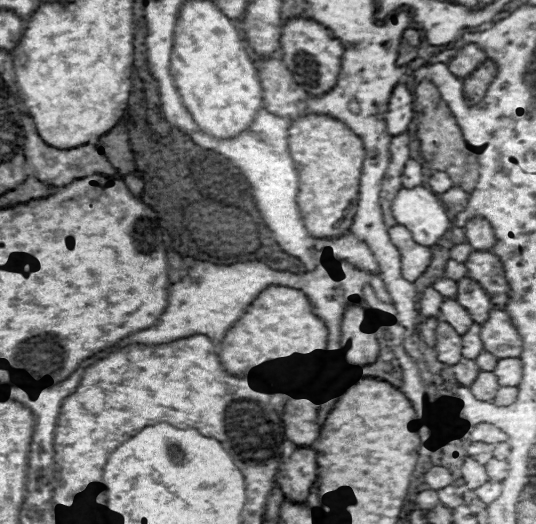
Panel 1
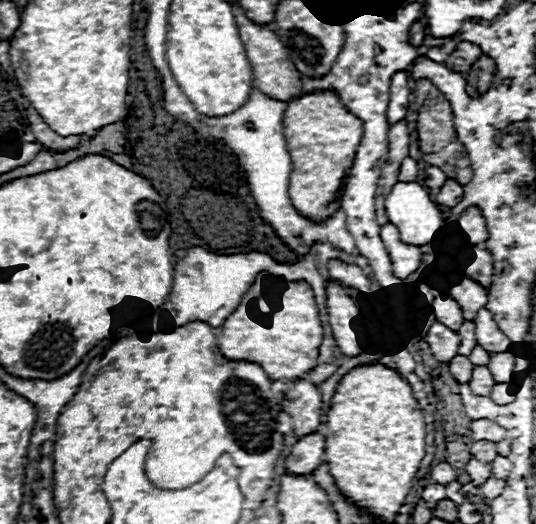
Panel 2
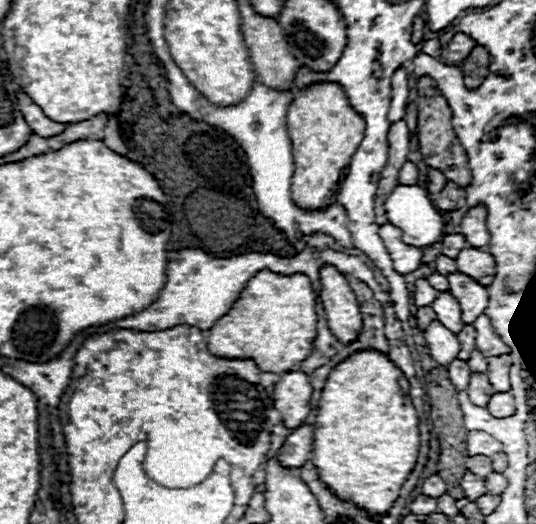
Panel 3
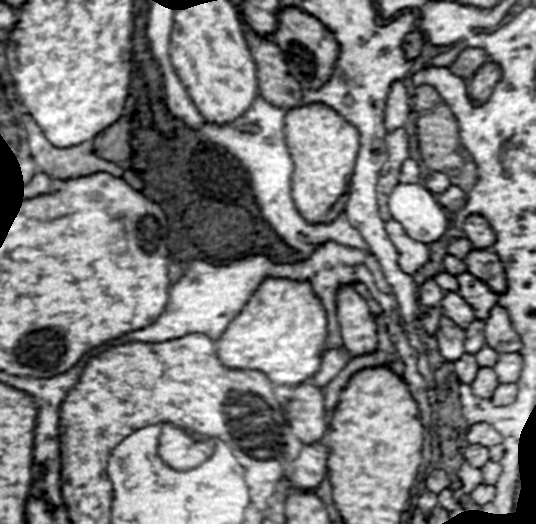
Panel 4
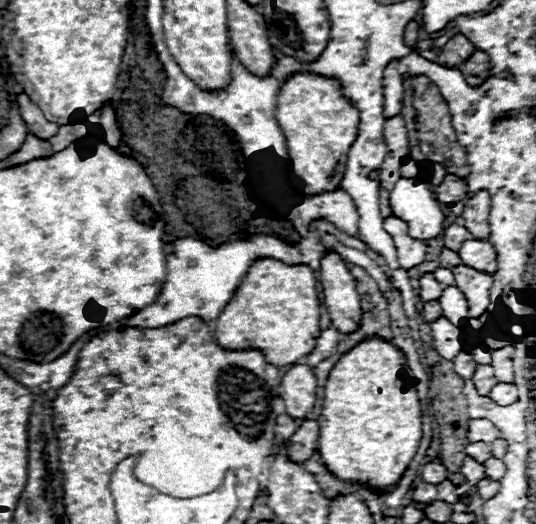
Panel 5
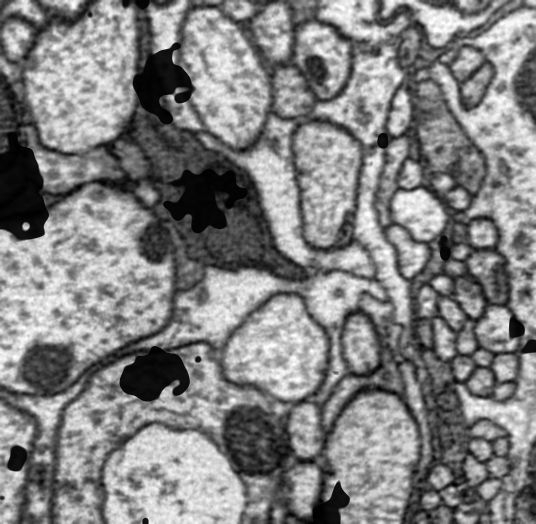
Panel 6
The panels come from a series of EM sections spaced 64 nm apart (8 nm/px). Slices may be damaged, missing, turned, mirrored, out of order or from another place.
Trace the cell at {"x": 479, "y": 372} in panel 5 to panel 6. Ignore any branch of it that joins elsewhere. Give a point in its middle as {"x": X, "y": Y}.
{"x": 483, "y": 382}

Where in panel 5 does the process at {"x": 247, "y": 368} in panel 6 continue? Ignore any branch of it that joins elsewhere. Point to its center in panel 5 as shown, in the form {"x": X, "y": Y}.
{"x": 276, "y": 312}

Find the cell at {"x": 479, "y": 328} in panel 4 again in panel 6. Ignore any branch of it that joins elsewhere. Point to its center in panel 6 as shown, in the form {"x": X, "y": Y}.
{"x": 466, "y": 339}

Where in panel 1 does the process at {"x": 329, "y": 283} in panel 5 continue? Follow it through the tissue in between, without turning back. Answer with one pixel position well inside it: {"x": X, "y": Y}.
{"x": 361, "y": 346}

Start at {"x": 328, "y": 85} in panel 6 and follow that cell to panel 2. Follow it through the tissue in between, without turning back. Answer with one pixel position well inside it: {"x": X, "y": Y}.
{"x": 314, "y": 37}

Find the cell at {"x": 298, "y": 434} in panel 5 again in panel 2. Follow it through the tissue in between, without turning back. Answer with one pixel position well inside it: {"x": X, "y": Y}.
{"x": 308, "y": 454}

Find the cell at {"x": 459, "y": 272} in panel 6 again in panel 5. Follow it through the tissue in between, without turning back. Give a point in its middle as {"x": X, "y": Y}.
{"x": 449, "y": 259}

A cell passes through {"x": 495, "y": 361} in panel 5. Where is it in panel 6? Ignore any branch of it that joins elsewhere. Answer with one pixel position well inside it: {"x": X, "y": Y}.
{"x": 505, "y": 368}

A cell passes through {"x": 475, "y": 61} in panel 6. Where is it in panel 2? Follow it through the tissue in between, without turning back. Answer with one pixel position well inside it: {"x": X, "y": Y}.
{"x": 460, "y": 61}

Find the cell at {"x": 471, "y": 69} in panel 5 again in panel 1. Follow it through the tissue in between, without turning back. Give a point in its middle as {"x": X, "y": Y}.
{"x": 477, "y": 85}

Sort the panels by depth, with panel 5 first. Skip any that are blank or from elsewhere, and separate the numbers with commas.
5, 3, 2, 4, 1, 6

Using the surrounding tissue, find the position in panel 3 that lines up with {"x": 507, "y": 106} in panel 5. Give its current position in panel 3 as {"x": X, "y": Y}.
{"x": 505, "y": 104}

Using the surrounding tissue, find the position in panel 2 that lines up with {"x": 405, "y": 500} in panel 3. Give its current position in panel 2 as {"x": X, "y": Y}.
{"x": 416, "y": 487}

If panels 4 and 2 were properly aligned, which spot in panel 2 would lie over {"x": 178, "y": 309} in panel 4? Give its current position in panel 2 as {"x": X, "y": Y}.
{"x": 182, "y": 300}

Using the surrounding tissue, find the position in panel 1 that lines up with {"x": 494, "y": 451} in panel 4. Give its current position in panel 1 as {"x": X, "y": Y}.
{"x": 499, "y": 449}

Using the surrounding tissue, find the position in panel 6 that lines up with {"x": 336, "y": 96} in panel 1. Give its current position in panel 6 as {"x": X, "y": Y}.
{"x": 340, "y": 93}

